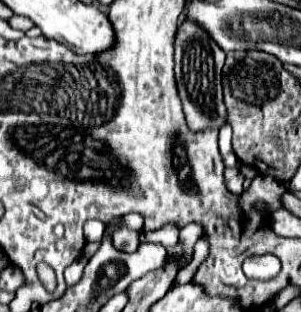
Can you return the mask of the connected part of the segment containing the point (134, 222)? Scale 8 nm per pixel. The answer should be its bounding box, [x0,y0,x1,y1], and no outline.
[120,213,144,231]

